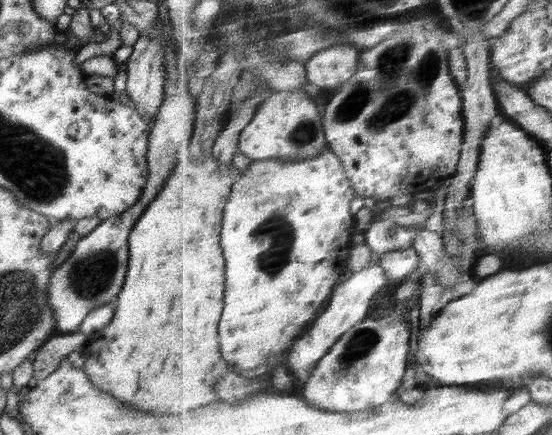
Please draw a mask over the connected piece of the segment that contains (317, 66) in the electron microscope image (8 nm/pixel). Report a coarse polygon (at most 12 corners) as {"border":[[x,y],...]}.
{"border":[[336,46],[306,63],[310,83],[334,92],[360,71],[356,47]]}

